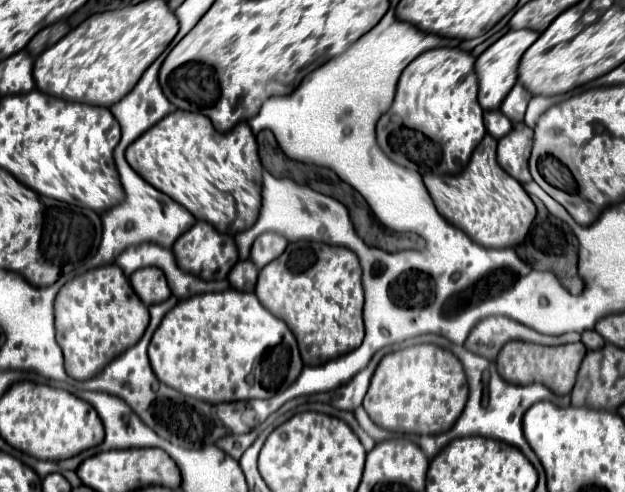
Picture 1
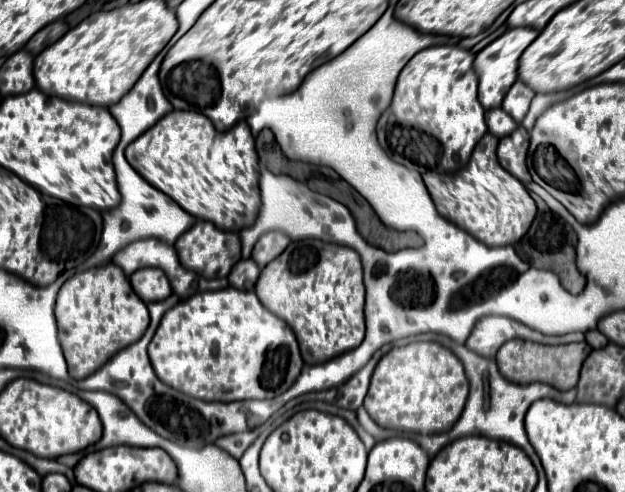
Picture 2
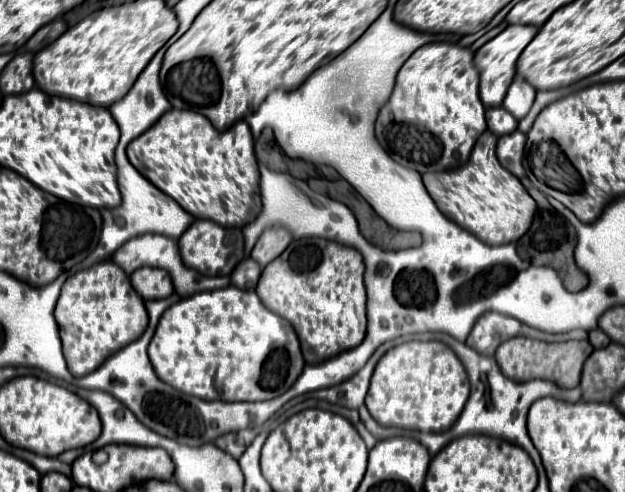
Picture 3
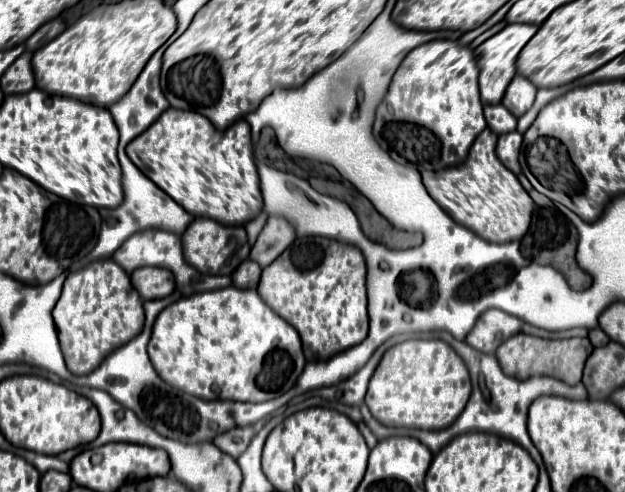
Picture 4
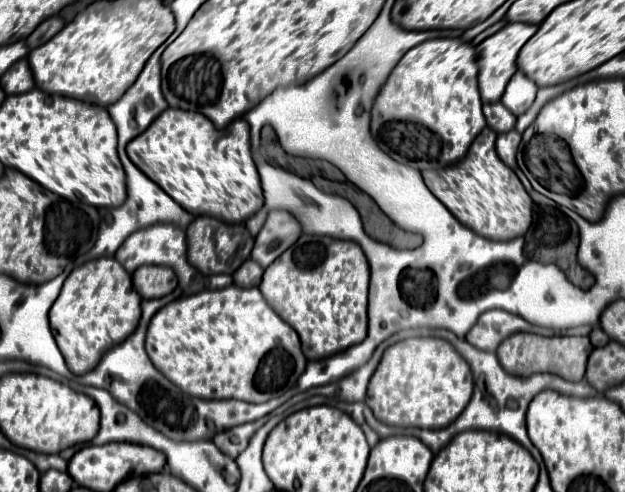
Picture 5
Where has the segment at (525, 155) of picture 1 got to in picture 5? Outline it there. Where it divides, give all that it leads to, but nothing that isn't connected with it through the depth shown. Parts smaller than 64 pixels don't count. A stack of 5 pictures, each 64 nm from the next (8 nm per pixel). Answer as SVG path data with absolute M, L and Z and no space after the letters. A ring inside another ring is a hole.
M516 130L498 134L496 152L498 152L500 160L502 160L508 168L516 168L516 150L518 150L520 140L522 140L522 136L520 136Z

